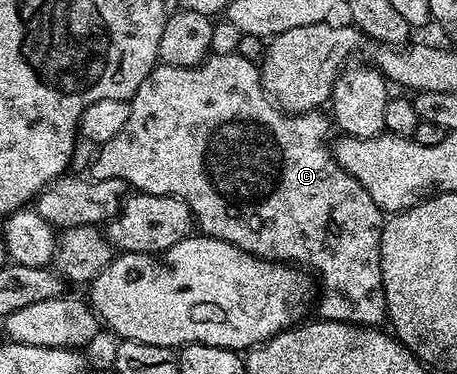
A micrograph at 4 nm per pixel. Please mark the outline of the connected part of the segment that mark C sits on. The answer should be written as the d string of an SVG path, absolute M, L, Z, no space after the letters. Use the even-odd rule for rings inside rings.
M237 52L232 54L220 54L206 59L200 66L168 66L155 65L154 70L140 84L140 88L134 97L129 99L130 115L124 128L110 142L101 143L98 159L91 164L89 173L100 180L120 180L127 187L144 194L167 194L173 198L182 198L190 205L195 219L210 218L210 226L213 233L220 240L232 244L249 254L255 254L257 258L268 258L272 262L285 262L299 268L305 268L315 279L322 281L322 295L317 295L316 306L323 319L328 322L350 322L353 326L381 327L387 321L386 297L382 287L382 269L380 268L380 236L384 225L384 211L378 207L376 200L368 196L368 188L356 180L356 176L349 174L334 158L331 143L326 143L326 137L332 131L332 122L325 113L311 112L309 114L285 114L276 105L273 98L262 87L262 71L255 63L244 59ZM242 106L254 106L254 158L246 158L246 146L242 142L230 142L229 122L242 114ZM270 178L270 190L262 190L266 181ZM249 186L255 186L258 191L246 190Z

